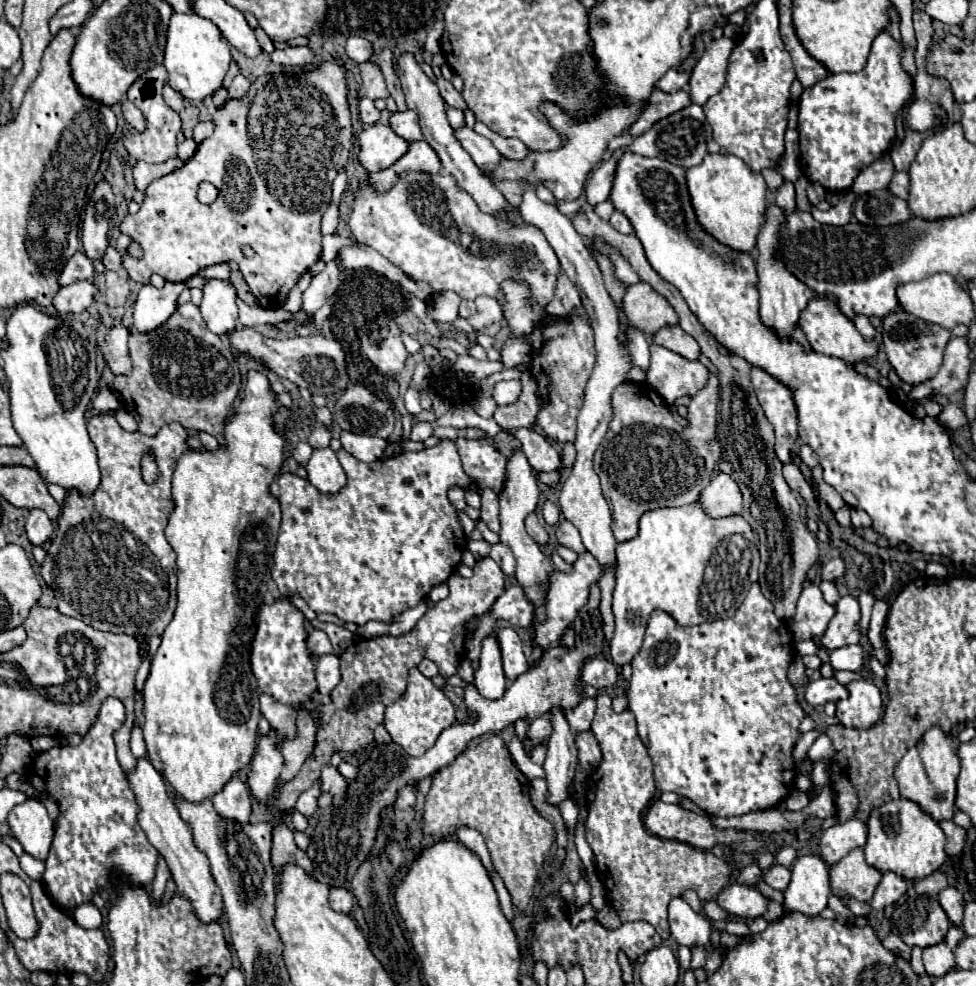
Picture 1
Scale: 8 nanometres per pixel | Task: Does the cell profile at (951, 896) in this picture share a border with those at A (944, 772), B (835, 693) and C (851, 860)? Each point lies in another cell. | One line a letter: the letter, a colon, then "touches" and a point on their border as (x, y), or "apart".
A: apart
B: apart
C: apart

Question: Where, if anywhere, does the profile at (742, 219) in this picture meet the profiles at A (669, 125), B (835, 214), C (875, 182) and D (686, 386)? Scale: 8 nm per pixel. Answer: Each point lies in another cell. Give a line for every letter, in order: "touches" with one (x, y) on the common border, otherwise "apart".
A: touches (697, 164)
B: apart
C: apart
D: apart

